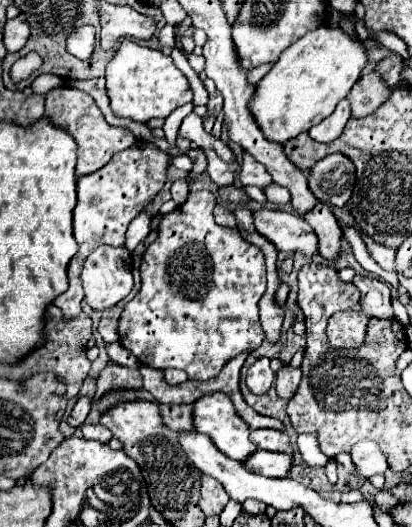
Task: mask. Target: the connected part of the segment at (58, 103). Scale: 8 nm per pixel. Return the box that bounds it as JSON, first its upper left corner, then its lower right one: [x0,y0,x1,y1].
[45,88,137,176]

